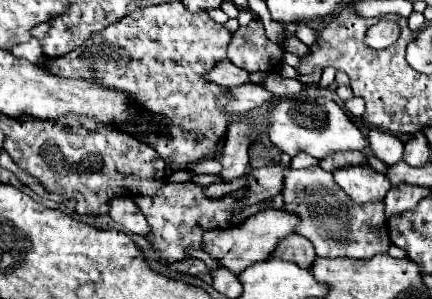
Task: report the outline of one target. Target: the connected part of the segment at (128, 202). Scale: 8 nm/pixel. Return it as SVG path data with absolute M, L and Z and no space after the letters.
M124 196L124 198L114 198L110 202L110 218L120 224L120 228L128 234L138 234L138 236L148 236L150 224L146 222L144 214L140 214L138 204L134 198Z

